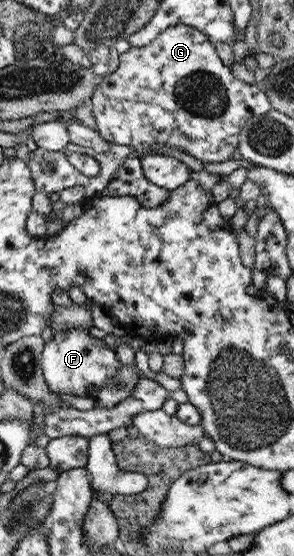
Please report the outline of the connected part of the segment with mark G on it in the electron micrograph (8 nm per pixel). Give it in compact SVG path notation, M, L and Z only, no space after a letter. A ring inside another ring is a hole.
M178 24L163 30L152 40L147 46L137 48L131 47L126 52L119 54L119 66L115 72L107 74L103 78L103 82L95 88L92 92L91 110L95 117L95 124L97 125L96 131L109 143L116 142L117 144L129 145L134 150L140 150L147 154L162 154L163 151L160 149L161 146L169 146L169 148L175 148L175 150L183 150L187 154L191 154L201 160L202 164L205 165L207 162L225 162L225 160L231 160L232 154L238 148L238 142L240 139L240 132L243 125L253 116L261 116L272 109L271 103L267 98L267 95L255 84L246 84L241 80L235 78L232 72L232 68L226 66L221 60L221 57L217 54L214 42L210 41L204 32L197 30L192 26L186 24Z

